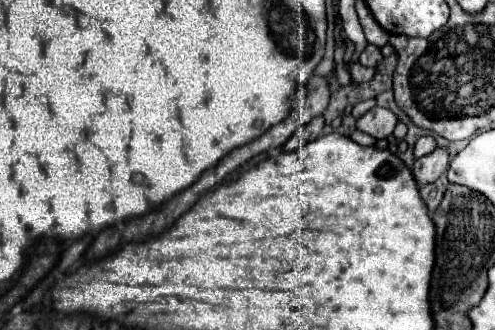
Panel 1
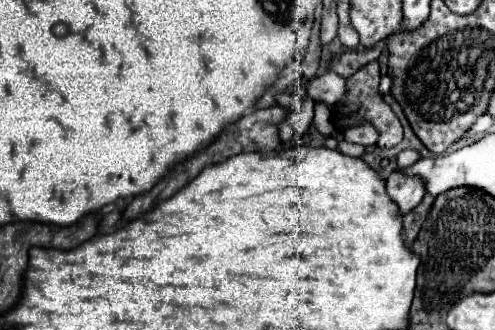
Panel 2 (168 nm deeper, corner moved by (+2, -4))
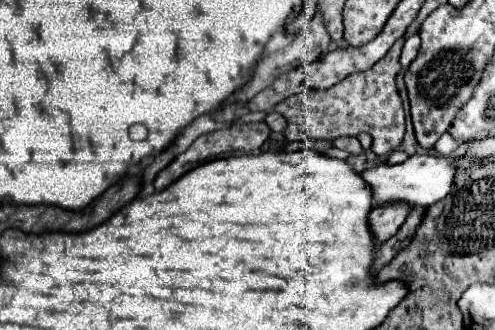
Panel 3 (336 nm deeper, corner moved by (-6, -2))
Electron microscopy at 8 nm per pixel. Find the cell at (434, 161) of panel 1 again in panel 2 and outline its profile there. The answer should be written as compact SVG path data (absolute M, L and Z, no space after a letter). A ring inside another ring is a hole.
M394 171L388 177L386 187L388 187L388 195L396 199L402 215L414 209L424 197L424 181L420 181L418 175L406 175L402 171Z

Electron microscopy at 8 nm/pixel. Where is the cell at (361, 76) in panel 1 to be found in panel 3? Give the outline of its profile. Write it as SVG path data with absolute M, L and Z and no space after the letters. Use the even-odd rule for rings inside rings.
M404 37L392 45L392 49L364 73L352 73L344 81L336 83L326 91L310 91L306 95L294 95L276 105L276 111L288 121L282 131L286 141L316 141L336 139L338 135L358 135L362 131L372 137L372 151L376 155L388 155L394 151L404 137L404 109L394 83L400 71L400 51Z

